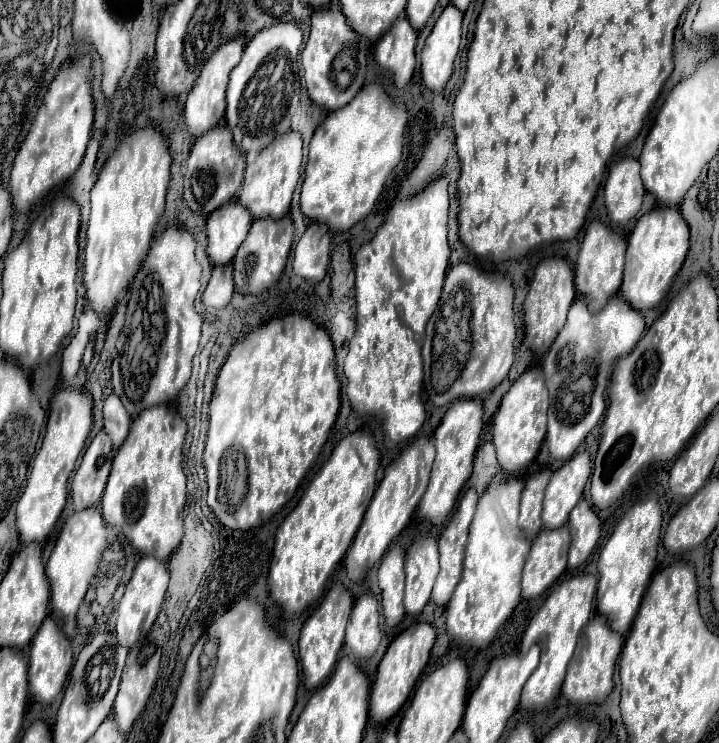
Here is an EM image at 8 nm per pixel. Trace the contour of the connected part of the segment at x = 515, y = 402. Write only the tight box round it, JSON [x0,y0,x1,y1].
[492,366,548,474]

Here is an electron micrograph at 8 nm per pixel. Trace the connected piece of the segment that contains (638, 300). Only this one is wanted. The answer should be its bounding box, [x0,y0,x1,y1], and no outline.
[620,206,688,310]

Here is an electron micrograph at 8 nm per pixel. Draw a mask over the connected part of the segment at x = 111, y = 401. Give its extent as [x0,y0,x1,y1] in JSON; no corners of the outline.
[104,394,132,448]

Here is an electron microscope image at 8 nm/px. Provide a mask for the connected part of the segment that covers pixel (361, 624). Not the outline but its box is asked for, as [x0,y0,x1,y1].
[346,594,382,658]

